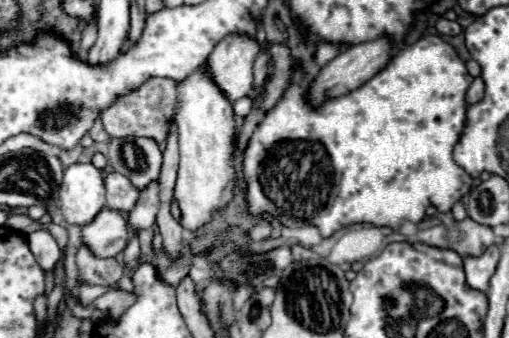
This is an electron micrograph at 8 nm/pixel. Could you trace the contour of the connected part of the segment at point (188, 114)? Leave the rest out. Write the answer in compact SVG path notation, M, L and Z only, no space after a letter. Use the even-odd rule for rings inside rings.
M200 65L196 73L178 81L178 103L174 107L174 121L178 127L180 143L180 169L176 181L176 203L182 209L180 223L184 229L198 229L210 221L212 213L232 199L232 187L236 183L232 159L234 159L234 113L226 93L212 81L206 65Z

